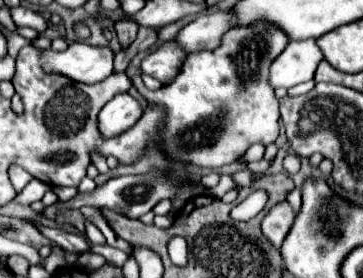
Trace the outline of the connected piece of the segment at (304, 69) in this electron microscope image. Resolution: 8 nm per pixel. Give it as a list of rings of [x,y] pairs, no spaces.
[[[293,40],[271,64],[271,86],[291,88],[313,78],[317,64],[323,60],[317,40]]]

